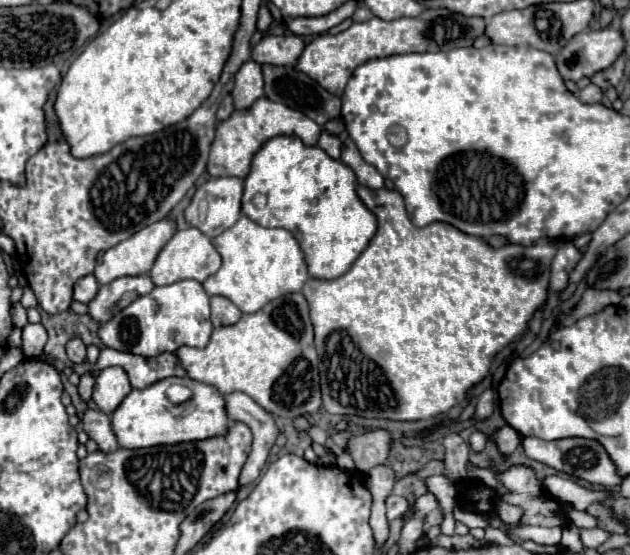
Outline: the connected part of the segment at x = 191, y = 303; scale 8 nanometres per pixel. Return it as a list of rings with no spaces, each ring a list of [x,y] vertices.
[[[194,280],[156,286],[150,294],[134,300],[98,328],[98,336],[108,348],[140,356],[160,356],[162,352],[176,352],[180,346],[202,348],[208,344],[210,334],[210,298],[202,284]]]

